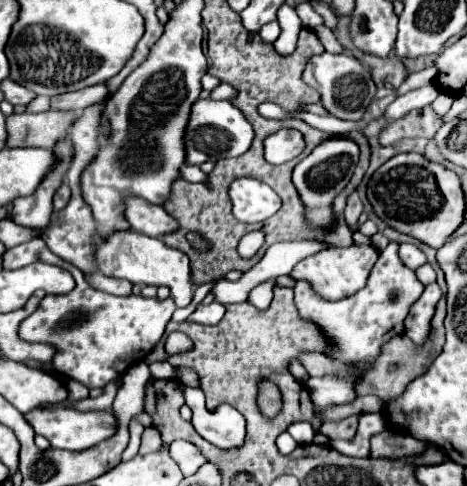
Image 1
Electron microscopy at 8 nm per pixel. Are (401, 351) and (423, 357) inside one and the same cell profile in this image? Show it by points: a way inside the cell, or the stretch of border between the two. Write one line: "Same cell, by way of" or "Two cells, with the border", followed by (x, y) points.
Same cell, by way of (412, 358)

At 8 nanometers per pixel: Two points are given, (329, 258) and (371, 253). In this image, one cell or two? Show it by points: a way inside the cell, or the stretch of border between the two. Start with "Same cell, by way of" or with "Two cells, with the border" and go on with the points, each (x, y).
Same cell, by way of (332, 261)

